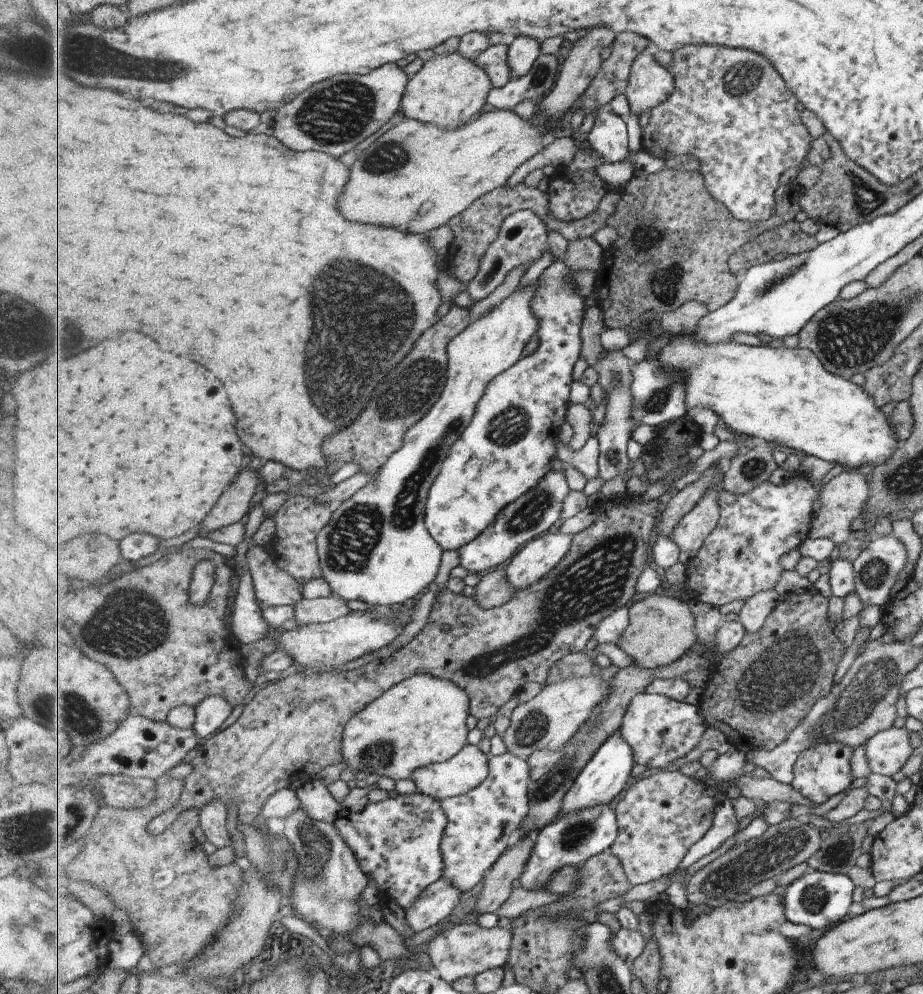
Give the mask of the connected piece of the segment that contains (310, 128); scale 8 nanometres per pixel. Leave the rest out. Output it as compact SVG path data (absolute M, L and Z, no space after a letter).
M388 64L368 76L336 76L336 80L316 84L277 111L275 134L288 148L322 150L336 158L344 156L398 114L411 77L402 66Z

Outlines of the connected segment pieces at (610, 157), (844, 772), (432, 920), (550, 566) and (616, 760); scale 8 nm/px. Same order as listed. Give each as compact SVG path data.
M609 108L600 112L593 129L589 132L589 144L595 152L605 158L605 162L620 162L623 158L628 158L630 154L630 134L628 134L627 118L616 114Z
M818 741L813 747L801 752L792 785L802 796L809 798L816 805L824 804L831 798L839 799L843 794L851 791L854 775L850 769L850 758L853 748L840 741Z
M446 877L435 882L417 900L417 904L406 911L406 920L415 932L424 932L449 918L462 904L464 891Z
M554 529L520 550L507 564L507 577L516 594L557 569L574 547L574 542L575 535L559 534Z
M622 732L614 737L606 738L602 748L580 773L573 787L565 794L565 803L560 812L561 816L565 817L588 807L612 805L612 802L631 785L628 782L632 782L630 776L634 774L636 766L635 750Z

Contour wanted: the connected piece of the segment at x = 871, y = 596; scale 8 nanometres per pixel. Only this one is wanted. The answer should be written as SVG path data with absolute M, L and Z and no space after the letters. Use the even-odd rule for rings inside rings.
M893 535L878 536L870 541L860 552L857 560L853 562L855 570L855 588L863 604L863 609L869 604L882 604L887 602L890 589L896 583L897 574L905 567L907 554L904 545Z

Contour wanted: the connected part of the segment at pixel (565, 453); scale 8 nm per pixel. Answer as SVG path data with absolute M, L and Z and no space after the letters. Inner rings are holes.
M593 434L582 450L572 450L568 443L560 442L559 454L564 464L576 465L590 480L601 474L601 442Z

